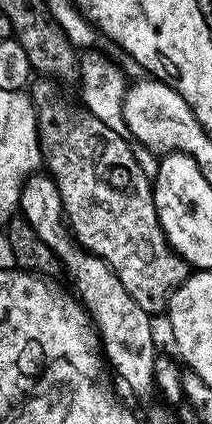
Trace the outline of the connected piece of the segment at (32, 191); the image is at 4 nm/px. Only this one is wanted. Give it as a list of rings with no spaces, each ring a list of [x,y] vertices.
[[[38,171],[28,176],[26,182],[23,183],[22,195],[19,198],[18,210],[21,216],[33,227],[33,232],[37,233],[37,237],[41,239],[49,247],[55,251],[56,257],[62,263],[66,278],[71,278],[71,283],[75,286],[74,294],[79,301],[83,303],[87,313],[91,316],[92,322],[95,324],[98,342],[101,344],[102,354],[107,354],[106,362],[115,366],[115,371],[131,386],[131,391],[139,399],[147,399],[152,394],[156,394],[154,365],[157,358],[155,351],[155,335],[151,332],[152,316],[148,315],[145,309],[141,309],[141,305],[137,305],[137,301],[133,301],[133,297],[129,297],[125,287],[121,285],[121,281],[117,281],[117,273],[113,273],[113,269],[101,257],[97,257],[91,251],[87,251],[75,242],[75,236],[71,233],[71,228],[67,226],[67,217],[63,213],[61,205],[61,193],[56,187],[55,180],[44,172]]]

